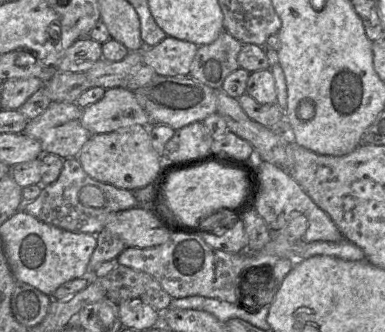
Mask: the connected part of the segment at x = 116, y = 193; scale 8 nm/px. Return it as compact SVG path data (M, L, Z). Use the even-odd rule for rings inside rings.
M72 157L64 159L58 179L49 185L42 186L40 195L31 202L24 202L21 209L49 225L75 233L91 233L96 235L105 228L112 214L136 206L138 206L138 201L132 191L117 188L111 184L102 183L91 178L84 171L79 160L76 157ZM87 185L96 186L103 192L105 196L103 207L88 207L80 202L79 191Z

